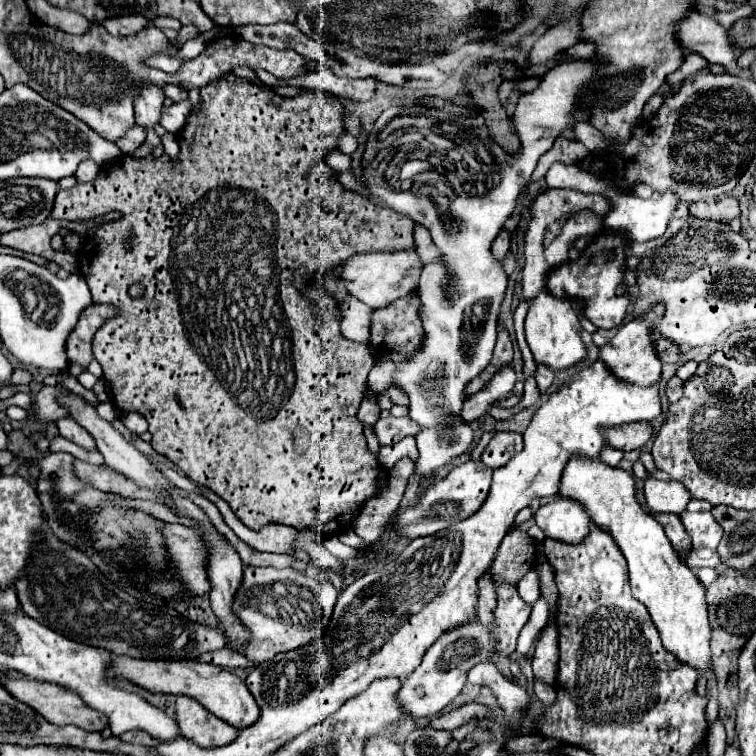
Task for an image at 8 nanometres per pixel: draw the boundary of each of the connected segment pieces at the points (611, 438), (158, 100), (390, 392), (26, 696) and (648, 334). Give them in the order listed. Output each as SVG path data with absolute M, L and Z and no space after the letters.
M625 423L617 427L605 427L601 431L605 437L605 443L609 447L621 449L621 451L633 451L643 447L651 437L651 425L649 423Z
M145 85L141 89L141 95L135 99L135 123L145 131L159 125L163 101L165 101L165 95L161 87Z
M389 387L389 389L383 391L383 395L387 395L395 405L403 405L403 407L409 405L409 397L407 397L407 395L403 393L403 389L399 389L399 387Z
M3 677L1 685L11 697L33 707L39 715L43 715L53 725L77 725L85 731L101 731L107 725L107 719L99 711L85 707L81 703L81 699L77 695L73 695L71 691L65 691L65 687L53 687L53 683L37 683L33 679L21 679L21 677L17 677L17 679L15 677Z
M655 305L647 315L643 315L641 319L631 319L629 323L625 323L617 335L603 347L599 347L599 359L609 367L609 371L631 385L637 387L649 387L655 385L659 381L661 375L661 361L655 355L655 347L653 347L653 331L651 325L663 315L663 305Z

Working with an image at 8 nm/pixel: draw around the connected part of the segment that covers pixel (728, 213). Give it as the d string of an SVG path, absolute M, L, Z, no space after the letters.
M725 197L723 201L697 201L689 205L689 213L697 219L707 219L707 221L731 221L739 217L739 203L733 197Z

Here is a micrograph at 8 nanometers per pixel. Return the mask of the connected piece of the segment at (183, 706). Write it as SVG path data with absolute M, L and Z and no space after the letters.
M177 695L175 719L181 735L201 747L221 747L237 737L237 729L211 715L199 701L187 695Z

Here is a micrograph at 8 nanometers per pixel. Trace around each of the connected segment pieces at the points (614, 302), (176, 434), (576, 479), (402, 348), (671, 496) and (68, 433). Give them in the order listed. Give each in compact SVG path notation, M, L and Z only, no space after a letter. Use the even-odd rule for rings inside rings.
M601 231L595 241L579 255L577 261L569 261L565 265L553 267L547 273L547 289L555 297L565 299L579 299L585 303L583 313L585 317L599 329L611 329L617 327L627 311L629 299L627 295L617 295L615 289L621 285L623 269L625 269L625 247L627 241L621 235Z
M225 75L225 79L219 79L217 83L211 83L209 87L205 87L205 91L201 91L201 99L203 99L203 113L191 113L191 117L187 119L187 125L181 131L181 137L179 137L179 145L181 145L179 161L181 163L179 165L171 165L165 155L159 159L153 159L153 157L131 159L129 155L125 155L117 163L103 167L95 181L77 183L75 187L71 187L67 191L59 191L55 197L55 209L51 211L51 217L53 219L73 219L73 215L101 215L105 211L121 211L123 213L123 217L119 221L107 223L95 231L89 231L89 237L85 239L85 243L77 251L79 273L83 273L83 277L91 289L93 303L113 303L121 309L121 313L117 317L109 319L95 333L95 339L93 339L93 355L103 367L105 381L111 385L113 405L123 413L131 413L131 411L141 413L149 423L149 433L153 435L151 447L159 455L173 461L179 469L183 469L183 473L191 481L195 481L197 485L209 487L219 497L223 497L229 503L229 507L233 509L233 513L249 529L261 529L269 523L279 523L279 525L291 525L295 529L313 529L319 535L323 535L325 527L331 519L353 513L355 509L363 507L363 503L381 489L383 469L379 467L377 459L369 453L367 441L363 437L363 425L355 417L359 403L361 403L361 397L363 397L363 391L365 391L365 379L367 379L371 367L375 365L369 347L363 343L347 341L341 335L301 335L301 331L313 331L313 323L317 323L317 319L313 319L313 315L309 315L307 309L305 309L305 315L301 313L301 293L303 295L307 293L307 277L311 273L329 271L331 267L335 267L341 261L339 251L329 251L331 249L329 237L325 237L323 227L321 227L323 233L319 235L317 219L329 219L329 215L401 215L401 213L381 209L379 205L371 203L369 199L365 199L361 195L345 191L333 179L335 173L323 161L325 151L335 149L337 137L345 131L343 121L341 121L343 107L337 101L337 97L333 97L329 93L307 91L299 97L285 99L285 97L275 95L269 89L259 89L245 79L239 79L235 75ZM183 215L193 215L193 219L191 219L193 223L189 223L187 227L181 227ZM239 215L247 215L247 223L249 223L251 233L255 233L255 227L261 227L261 233L265 233L267 239L265 239L265 245L261 243L261 263L265 263L269 267L273 265L275 271L271 271L271 273L223 273L221 269L195 269L195 245L199 241L205 243L207 247L211 247L209 251L219 251L219 255L225 255L225 251L221 249L221 243L215 241L215 235L213 237L203 235L207 231L207 227L211 227L209 217L211 219L225 219L227 217L233 223L239 223L237 219L233 219ZM133 283L139 283L145 287L143 297L131 299L127 295L127 289ZM233 303L237 303L237 319L233 319L233 315L229 315L229 311L233 311Z
M573 453L561 473L559 495L581 503L591 523L613 537L627 561L633 597L647 607L667 651L695 669L707 669L711 661L711 627L707 619L705 587L697 581L693 571L679 561L679 553L671 547L655 517L637 503L633 475L599 459Z
M417 293L409 297L401 297L383 309L375 309L371 315L371 339L369 345L373 347L373 357L377 361L391 359L395 363L405 363L413 359L417 347L423 345L423 323L421 323L421 301Z
M647 479L645 481L645 507L649 513L681 513L689 503L691 495L685 487L677 481L659 481Z
M63 417L63 419L59 419L55 425L57 425L57 429L59 429L59 435L63 435L65 439L69 439L69 441L81 445L81 447L87 449L87 451L95 451L95 449L97 449L93 435L91 435L89 431L85 431L75 419Z

